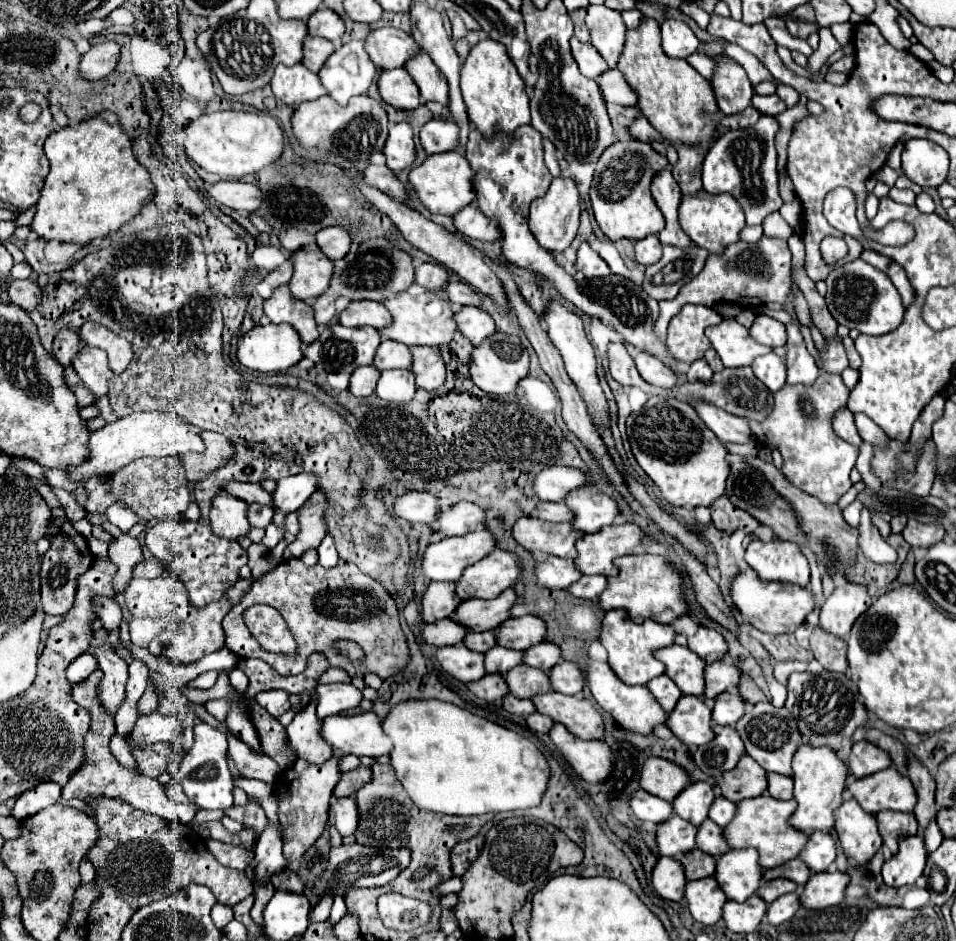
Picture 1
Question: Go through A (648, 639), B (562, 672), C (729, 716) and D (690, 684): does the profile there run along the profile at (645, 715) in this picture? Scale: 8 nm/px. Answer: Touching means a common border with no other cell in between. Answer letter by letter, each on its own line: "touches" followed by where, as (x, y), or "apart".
A: touches (623, 680)
B: touches (585, 676)
C: apart
D: apart

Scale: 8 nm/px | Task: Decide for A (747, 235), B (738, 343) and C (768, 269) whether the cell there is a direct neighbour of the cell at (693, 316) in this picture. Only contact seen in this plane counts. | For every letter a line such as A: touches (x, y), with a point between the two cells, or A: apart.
A: apart
B: touches (706, 335)
C: touches (680, 311)

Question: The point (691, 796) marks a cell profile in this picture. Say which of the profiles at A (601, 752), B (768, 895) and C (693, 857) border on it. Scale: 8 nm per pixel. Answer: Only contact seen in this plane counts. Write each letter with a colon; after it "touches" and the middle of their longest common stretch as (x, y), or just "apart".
A: apart
B: apart
C: apart

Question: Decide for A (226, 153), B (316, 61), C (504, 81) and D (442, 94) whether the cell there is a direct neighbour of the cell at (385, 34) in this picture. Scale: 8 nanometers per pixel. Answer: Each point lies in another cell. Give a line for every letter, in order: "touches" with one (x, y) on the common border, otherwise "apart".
A: apart
B: apart
C: apart
D: touches (412, 58)

